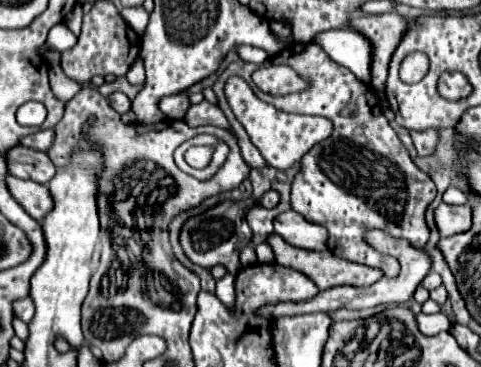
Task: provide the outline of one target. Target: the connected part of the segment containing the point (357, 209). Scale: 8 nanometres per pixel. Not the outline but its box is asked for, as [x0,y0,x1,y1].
[213,42,435,278]

